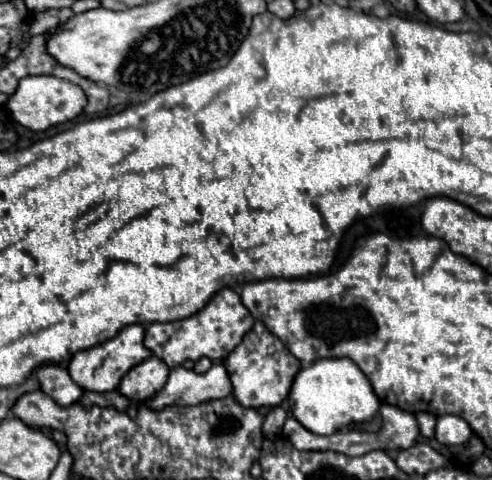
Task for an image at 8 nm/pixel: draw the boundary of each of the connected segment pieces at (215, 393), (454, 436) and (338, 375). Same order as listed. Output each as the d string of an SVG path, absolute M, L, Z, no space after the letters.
M214 364L206 374L196 374L182 366L170 370L170 378L148 404L152 408L200 404L214 398L226 398L232 394L232 382L224 364Z
M446 414L446 416L438 418L434 438L440 444L464 444L464 442L468 442L470 436L472 436L472 430L470 430L468 422L462 420L460 416Z
M324 358L304 366L296 374L288 402L294 418L316 434L334 434L350 424L370 422L380 408L380 400L374 394L370 380L348 358Z

